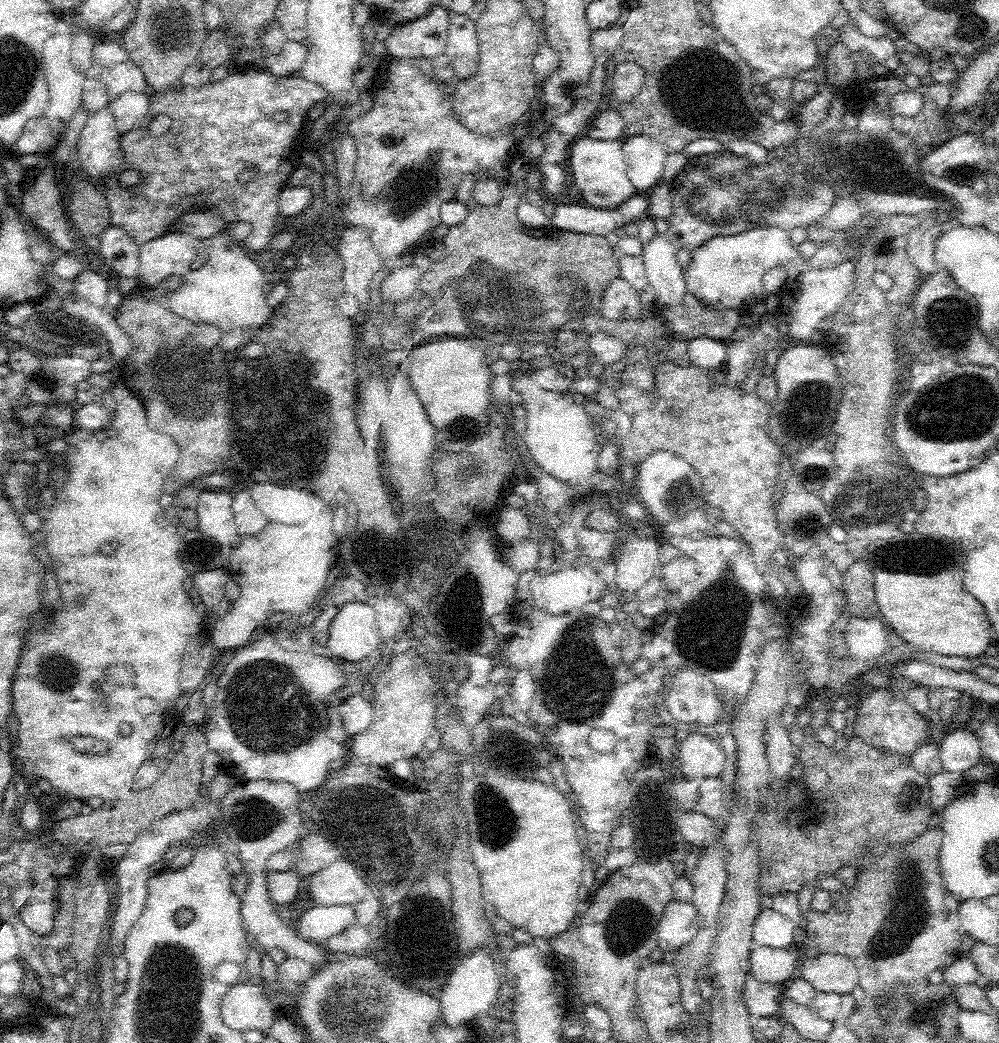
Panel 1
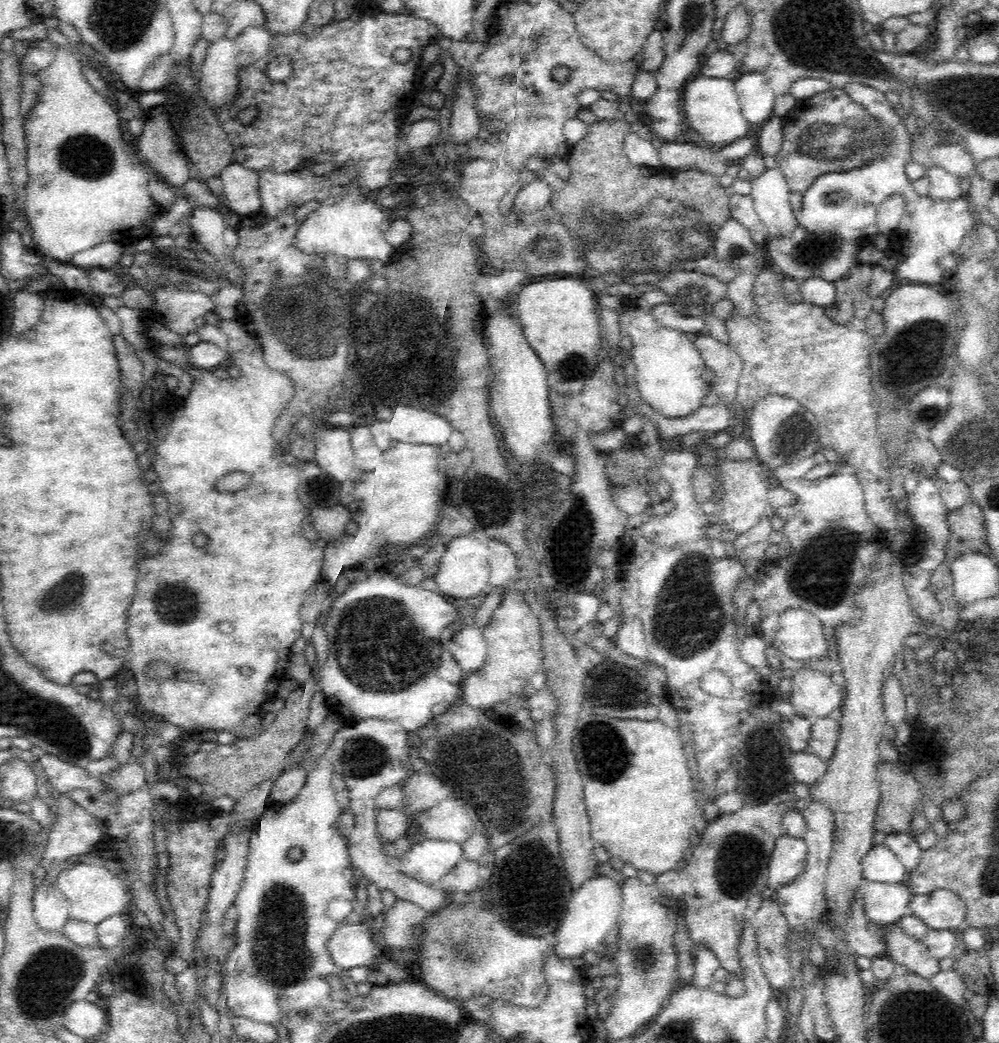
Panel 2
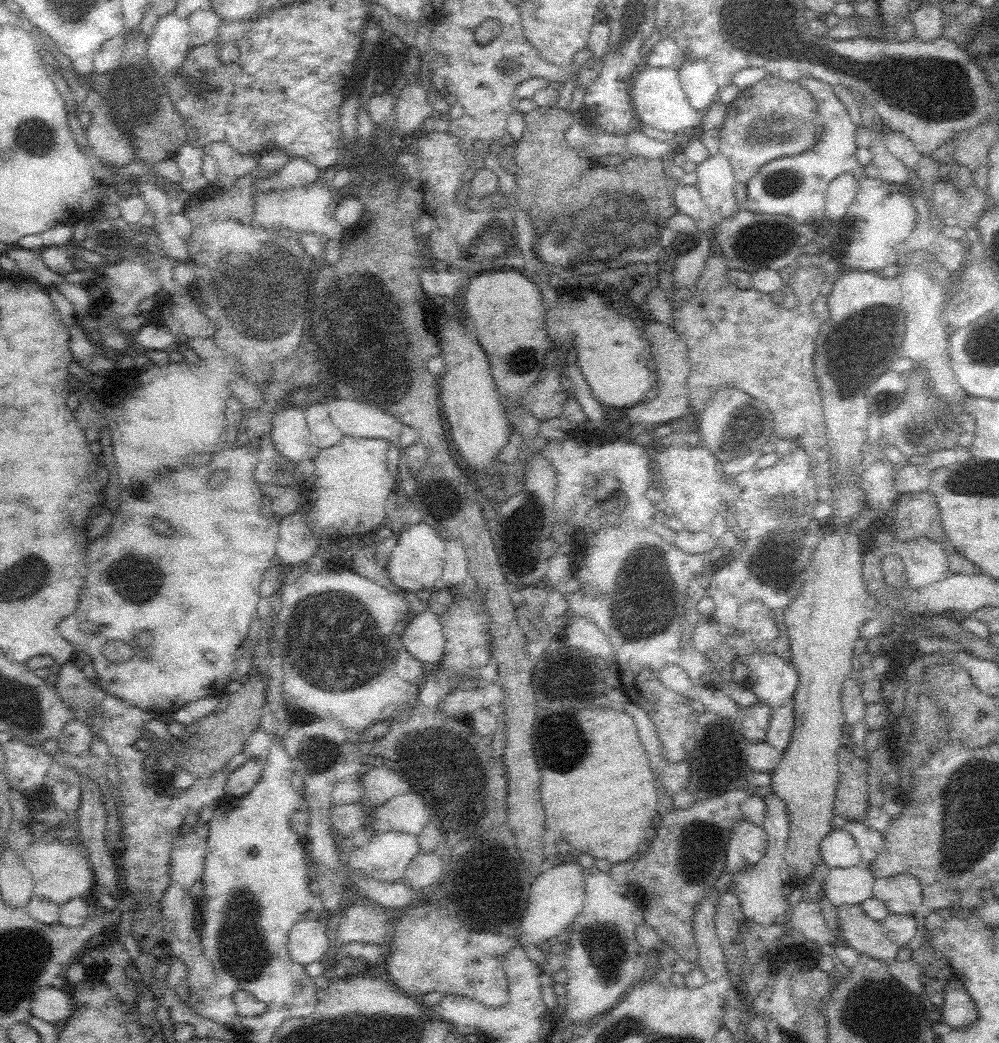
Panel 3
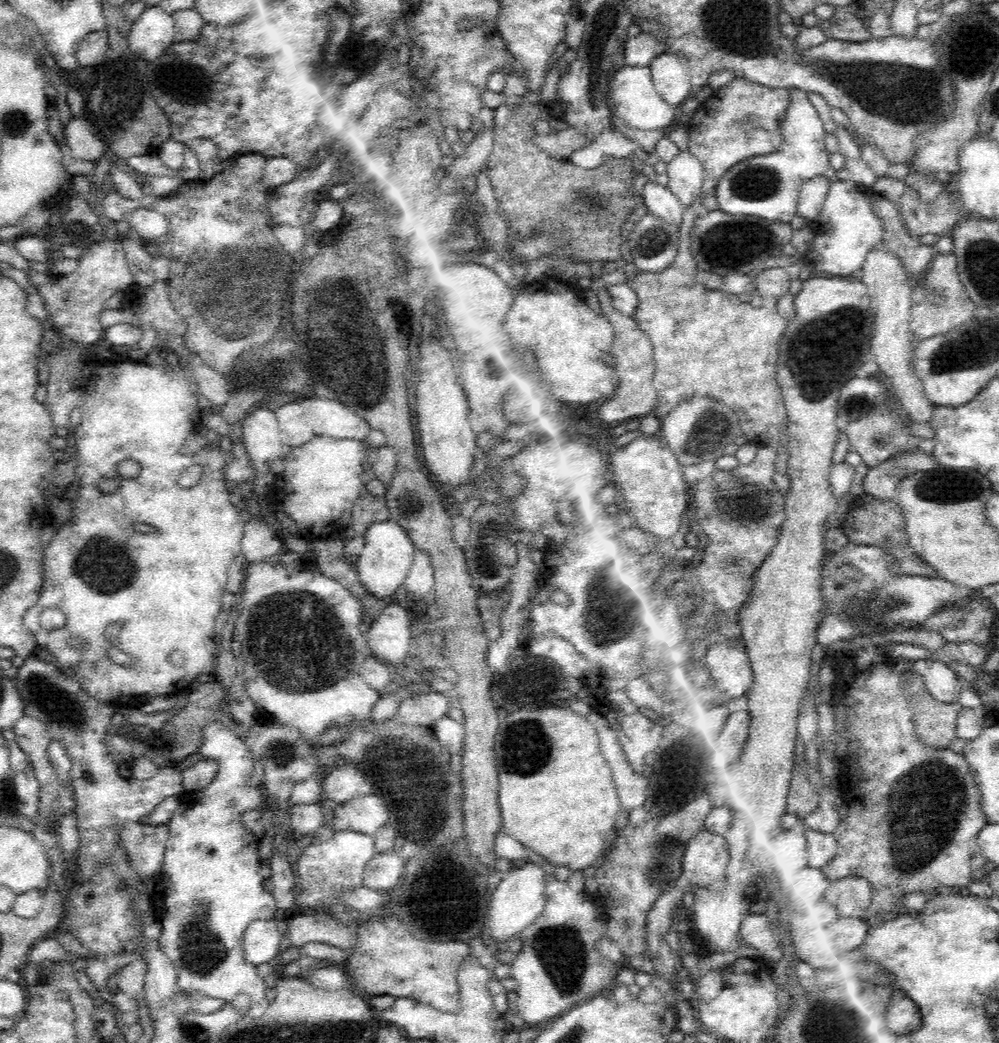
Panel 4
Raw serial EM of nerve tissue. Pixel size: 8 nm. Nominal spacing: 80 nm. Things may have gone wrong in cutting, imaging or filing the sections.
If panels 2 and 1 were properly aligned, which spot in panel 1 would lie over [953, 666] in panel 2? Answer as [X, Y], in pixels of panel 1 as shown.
[842, 727]

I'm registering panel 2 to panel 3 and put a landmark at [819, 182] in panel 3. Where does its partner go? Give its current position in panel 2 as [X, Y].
[873, 195]

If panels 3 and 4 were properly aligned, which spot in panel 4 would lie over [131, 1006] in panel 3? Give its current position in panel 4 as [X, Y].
[85, 1000]

